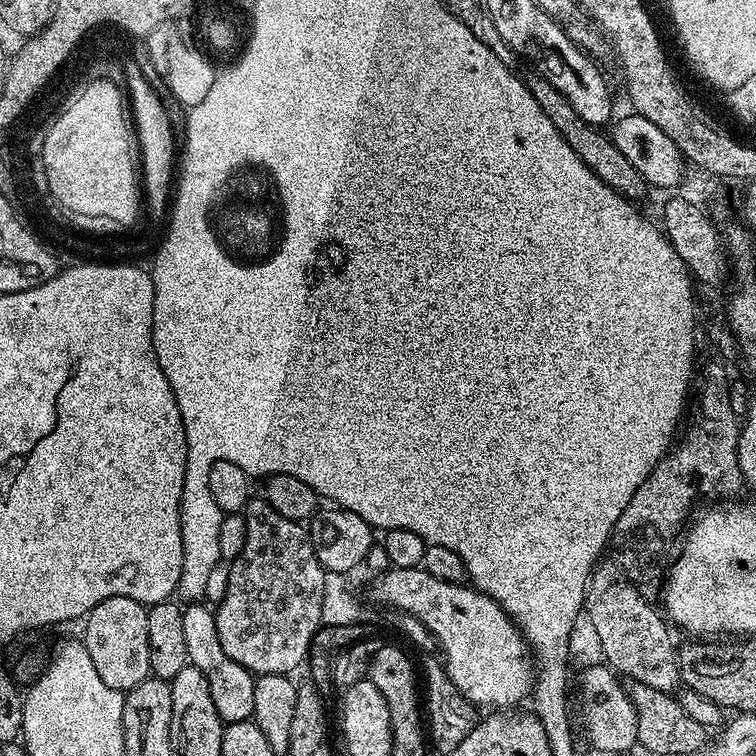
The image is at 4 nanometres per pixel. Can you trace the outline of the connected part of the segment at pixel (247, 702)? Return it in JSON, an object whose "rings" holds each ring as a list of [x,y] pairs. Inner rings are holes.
{"rings":[[[192,602],[183,609],[183,637],[186,640],[187,663],[206,674],[206,682],[210,682],[210,698],[214,698],[214,710],[218,710],[225,725],[252,720],[256,685],[253,673],[234,662],[234,658],[230,658],[230,654],[222,650],[222,642],[218,642],[215,613],[206,605],[204,602]]]}

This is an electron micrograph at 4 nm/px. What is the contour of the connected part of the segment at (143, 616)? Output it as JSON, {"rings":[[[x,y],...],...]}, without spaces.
{"rings":[[[106,598],[94,606],[83,621],[82,639],[86,650],[106,686],[127,694],[131,688],[149,679],[151,673],[148,608],[134,602],[134,598]]]}

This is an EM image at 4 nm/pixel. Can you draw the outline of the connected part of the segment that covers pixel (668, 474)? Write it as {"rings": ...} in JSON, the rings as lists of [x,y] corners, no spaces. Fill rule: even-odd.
{"rings":[[[723,363],[708,364],[704,368],[704,377],[700,380],[700,393],[696,396],[696,408],[704,412],[704,417],[689,430],[684,436],[684,441],[677,443],[656,465],[651,474],[634,490],[634,498],[630,498],[630,506],[622,510],[622,518],[612,531],[611,547],[616,547],[620,555],[619,567],[630,577],[633,584],[641,590],[648,588],[659,589],[666,576],[666,560],[664,564],[664,551],[672,539],[681,535],[685,527],[684,515],[691,513],[697,507],[703,496],[716,495],[716,498],[728,498],[731,492],[742,488],[742,479],[739,470],[739,462],[736,457],[738,450],[741,421],[736,420],[736,412],[732,409],[732,396],[728,393],[728,372],[723,368]]]}

